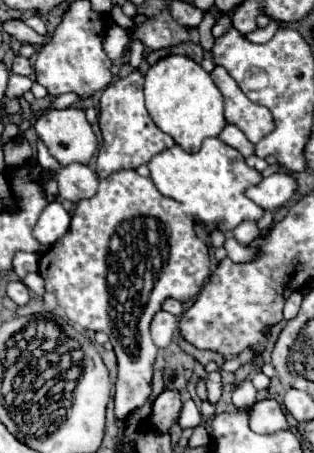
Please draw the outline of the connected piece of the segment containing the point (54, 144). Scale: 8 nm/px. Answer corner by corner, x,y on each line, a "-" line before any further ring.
79,108
45,112
35,120
35,132
61,166
73,162
87,164
97,150
91,124

